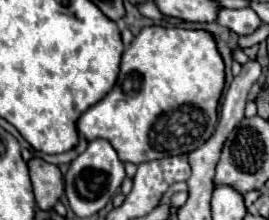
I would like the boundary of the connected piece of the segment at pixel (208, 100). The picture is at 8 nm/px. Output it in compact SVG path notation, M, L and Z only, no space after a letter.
M146 26L124 50L116 86L98 104L90 106L86 114L80 116L78 132L86 140L106 138L114 146L122 162L142 164L142 162L158 160L166 156L190 154L196 148L200 148L216 130L218 100L222 96L224 82L226 82L224 60L210 32Z

